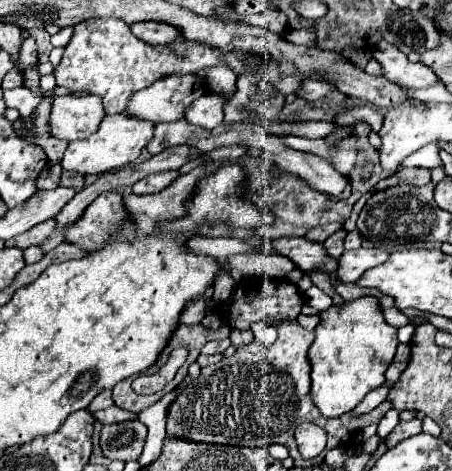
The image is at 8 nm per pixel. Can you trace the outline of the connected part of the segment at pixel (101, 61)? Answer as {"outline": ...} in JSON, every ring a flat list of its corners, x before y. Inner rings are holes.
{"outline":[[101,17,75,25,75,33,53,75,57,85,69,89,71,93,87,89,89,93,101,97,105,113,113,115,123,113,135,91,145,89,153,81,167,75,189,75,205,69,207,65,221,65,221,55,221,51,193,41,177,41,171,47,147,45,131,33,125,21]]}

